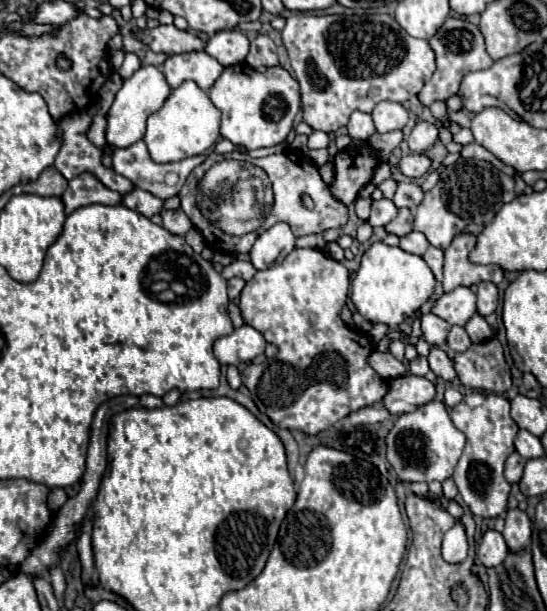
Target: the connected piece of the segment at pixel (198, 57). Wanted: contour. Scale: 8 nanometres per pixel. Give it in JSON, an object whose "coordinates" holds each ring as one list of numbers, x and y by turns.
{"coordinates":[[189,51,189,53,179,53,179,55,169,55,161,71,167,79,167,83,175,89,183,81,195,81,203,91,209,91,217,77,223,71,223,65,207,55,205,51]]}

